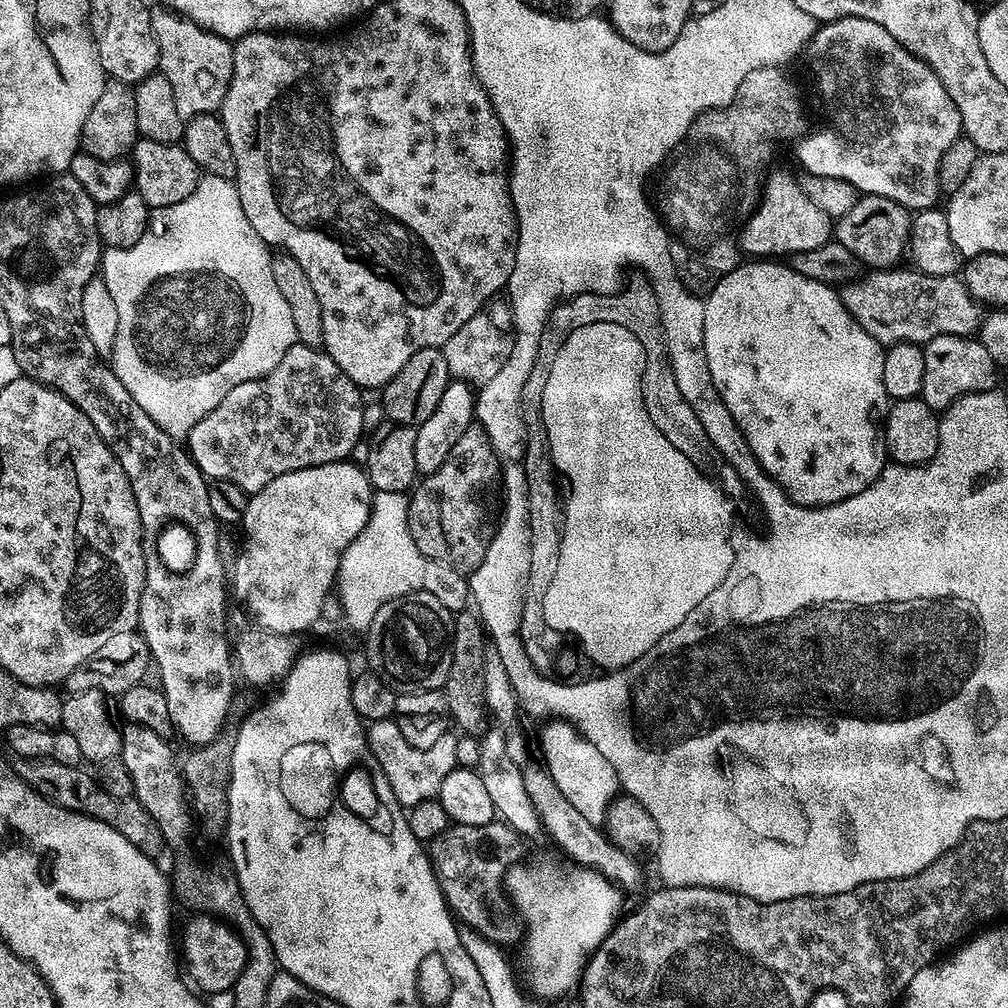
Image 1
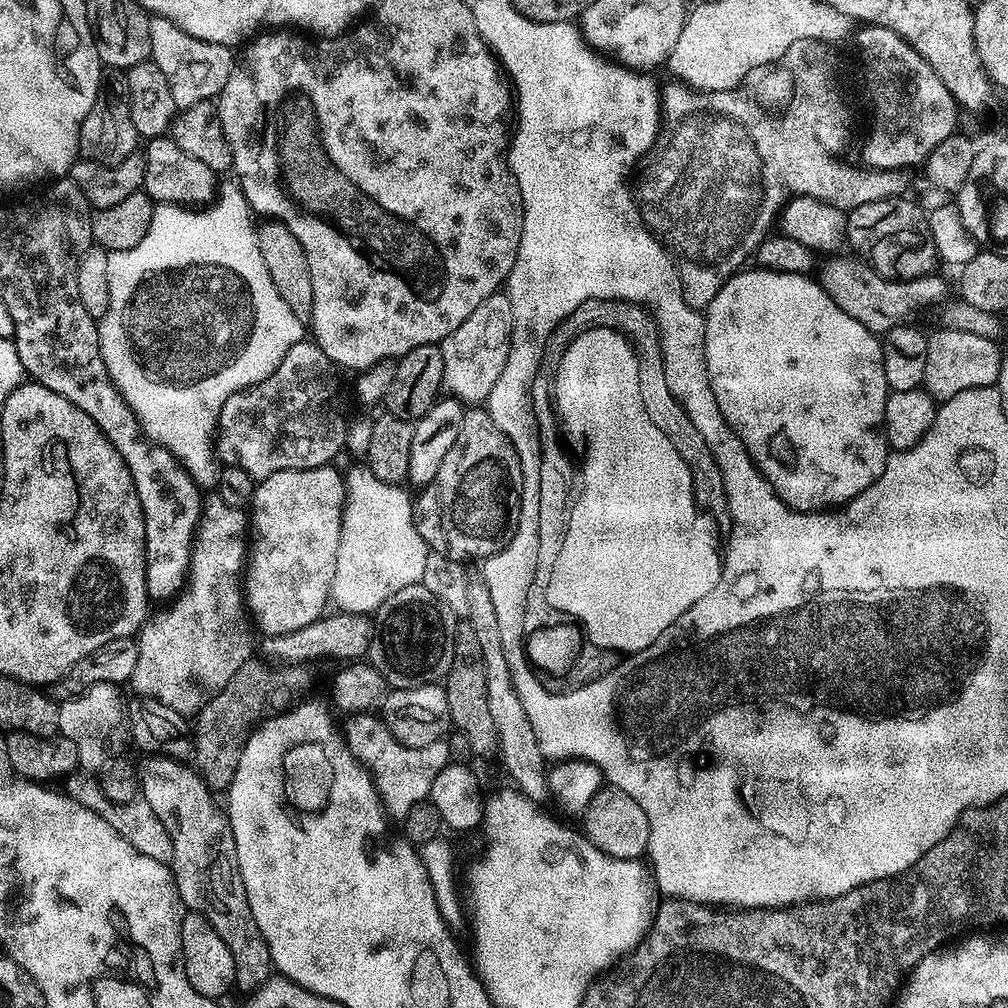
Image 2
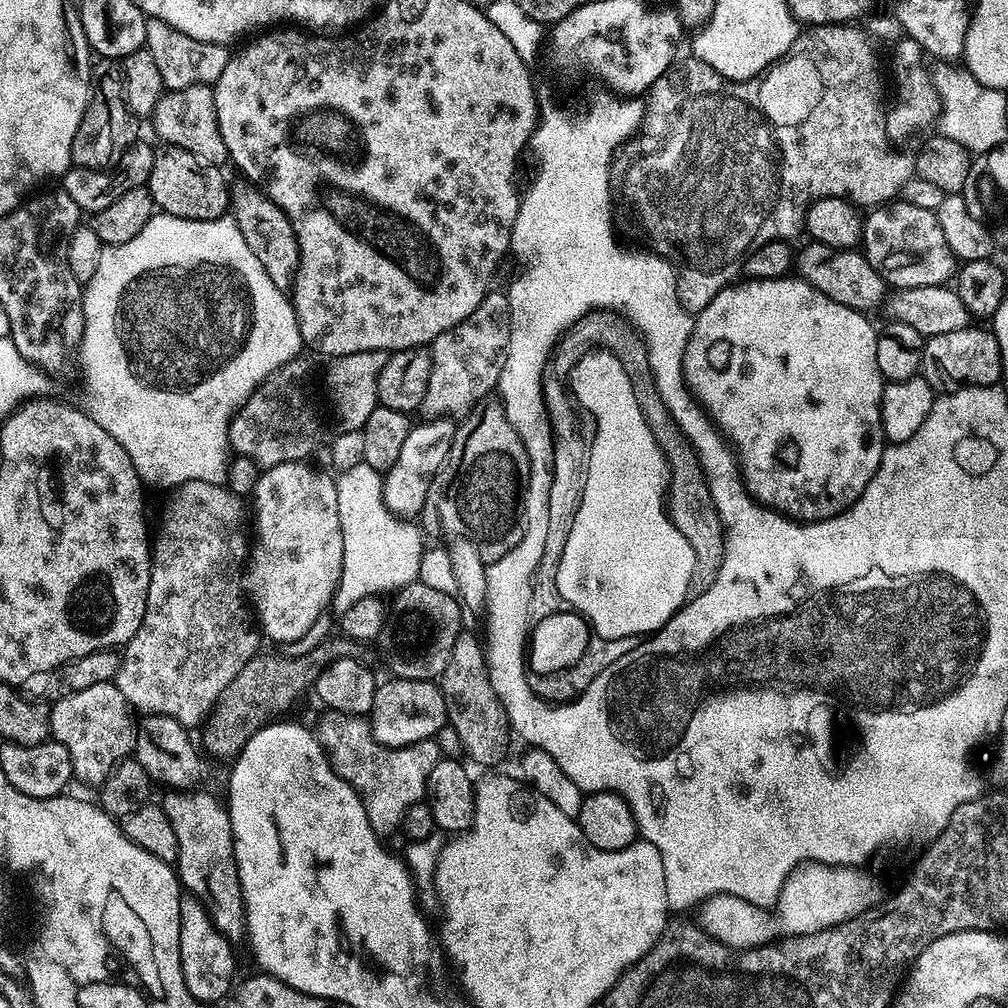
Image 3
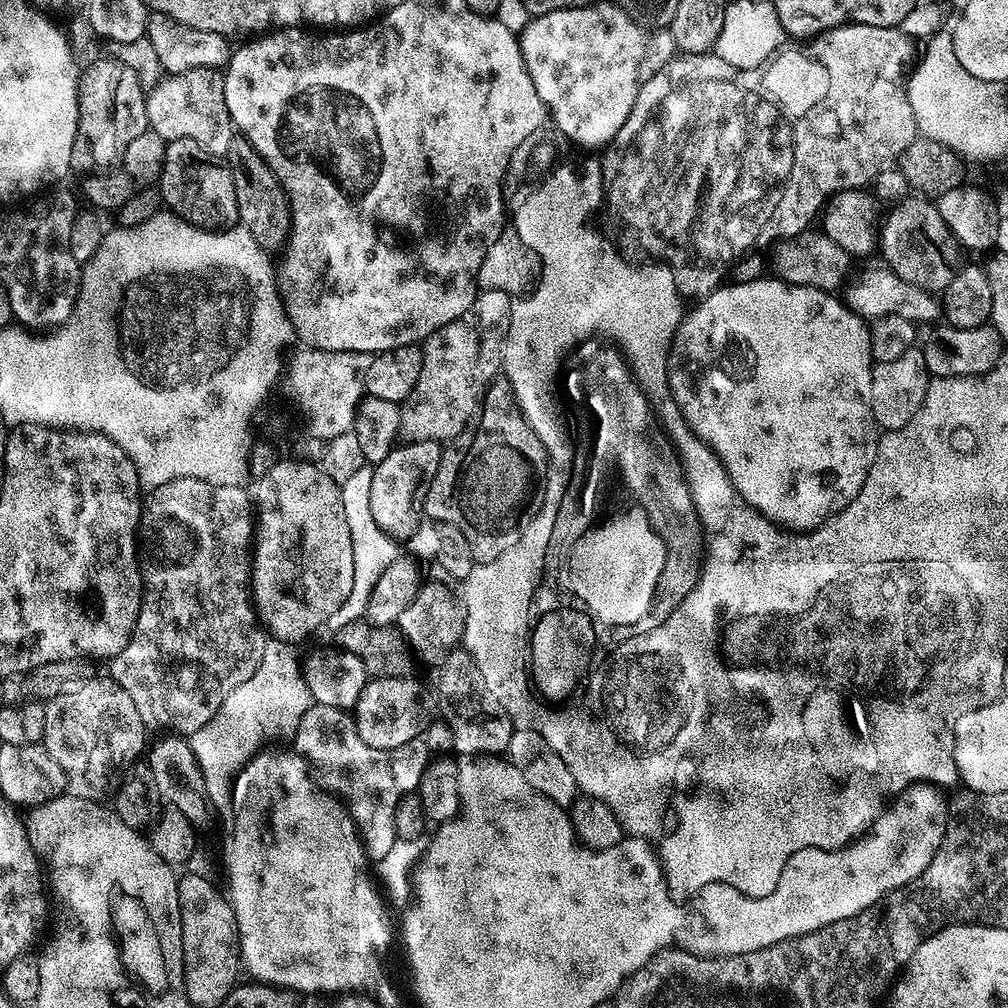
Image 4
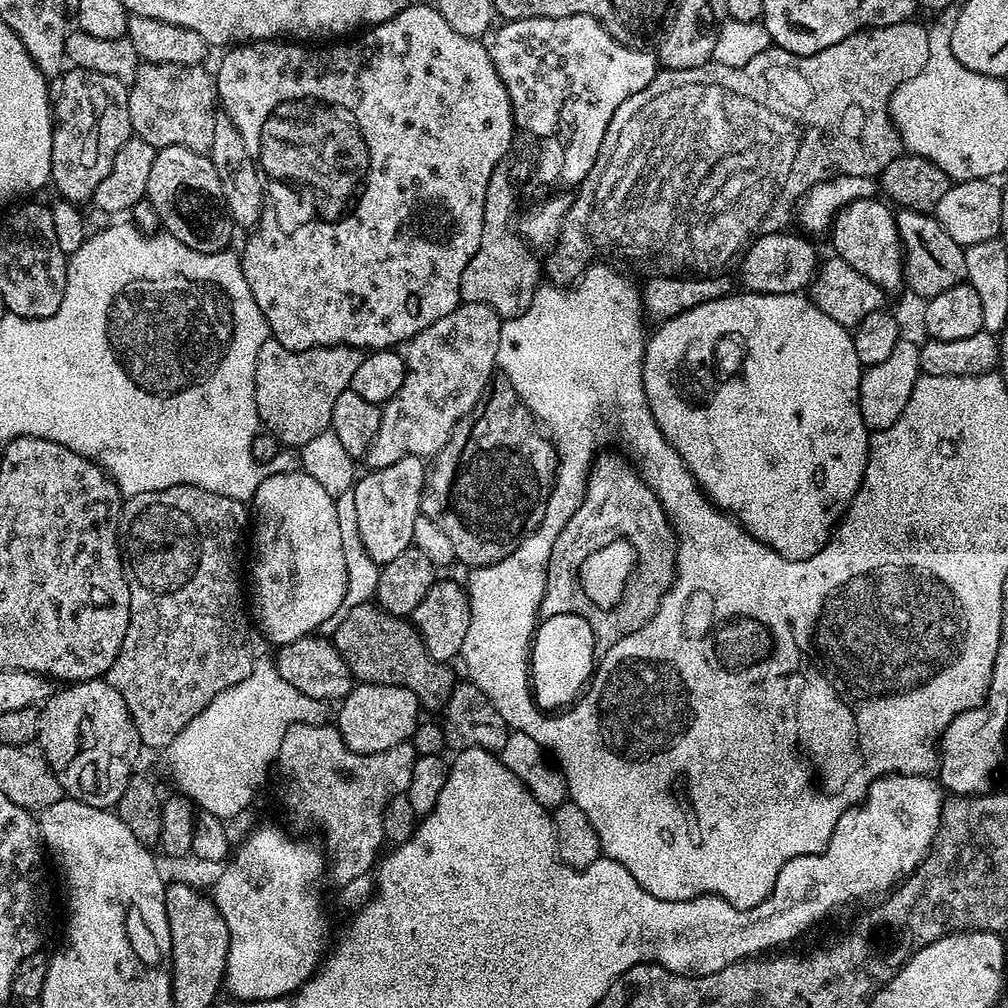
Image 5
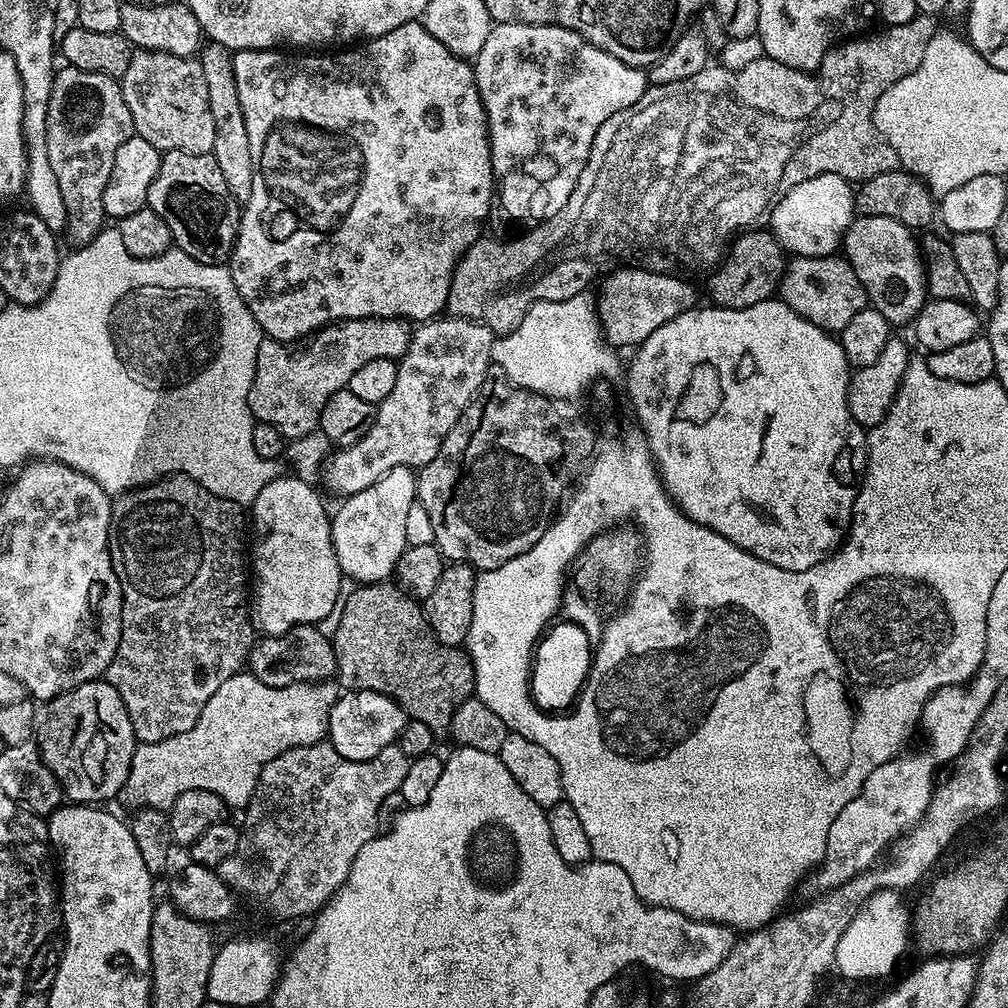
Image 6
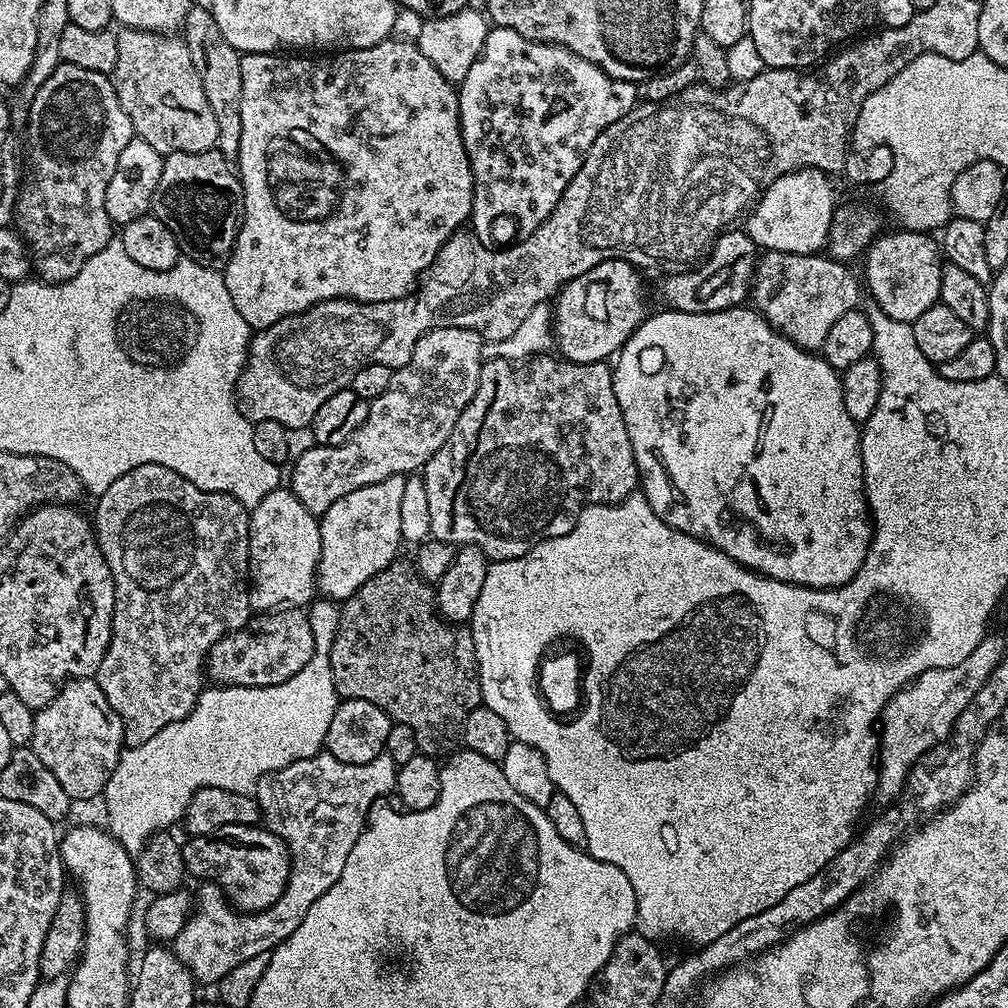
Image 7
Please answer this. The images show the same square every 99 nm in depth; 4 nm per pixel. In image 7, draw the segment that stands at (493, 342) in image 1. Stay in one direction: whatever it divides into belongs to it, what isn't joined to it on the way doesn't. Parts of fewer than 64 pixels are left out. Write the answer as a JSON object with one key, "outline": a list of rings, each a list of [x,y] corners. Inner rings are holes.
{"outline":[[[435,328],[420,336],[414,354],[410,354],[410,362],[393,371],[386,394],[378,394],[378,398],[370,401],[366,422],[362,422],[346,442],[339,446],[315,446],[294,460],[290,490],[300,499],[302,506],[319,518],[338,502],[338,498],[346,498],[346,494],[362,490],[362,486],[374,486],[374,482],[382,482],[382,478],[419,473],[442,442],[450,438],[450,430],[454,430],[462,410],[470,406],[478,390],[482,363],[480,351],[484,343],[481,333],[469,328]]]}

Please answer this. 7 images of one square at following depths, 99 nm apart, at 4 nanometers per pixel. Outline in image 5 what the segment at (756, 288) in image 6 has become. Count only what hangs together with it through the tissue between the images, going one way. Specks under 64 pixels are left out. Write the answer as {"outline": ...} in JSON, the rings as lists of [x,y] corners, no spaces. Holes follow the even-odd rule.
{"outline":[[[791,231],[771,232],[765,236],[758,236],[751,241],[743,249],[742,255],[739,257],[740,264],[740,280],[738,276],[738,284],[744,292],[757,292],[765,296],[766,294],[800,294],[811,285],[814,277],[816,277],[816,269],[818,267],[818,259],[816,260],[816,248],[810,244],[803,235],[791,236]]]}

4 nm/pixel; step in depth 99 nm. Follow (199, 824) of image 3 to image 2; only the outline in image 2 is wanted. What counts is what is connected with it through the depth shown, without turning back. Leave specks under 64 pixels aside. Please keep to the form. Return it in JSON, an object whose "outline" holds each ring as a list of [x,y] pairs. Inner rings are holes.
{"outline":[[[148,754],[144,761],[139,761],[138,775],[142,798],[158,814],[158,822],[166,826],[166,834],[170,834],[170,842],[174,842],[174,854],[170,861],[172,877],[176,880],[176,895],[179,903],[185,909],[198,912],[218,930],[218,938],[230,946],[234,954],[236,967],[235,987],[241,988],[244,994],[251,994],[268,981],[273,975],[270,946],[266,946],[266,938],[262,938],[262,930],[258,930],[258,922],[254,922],[254,914],[250,914],[250,902],[246,898],[246,886],[242,886],[242,874],[238,870],[238,858],[234,846],[232,827],[228,825],[228,817],[223,811],[216,809],[212,801],[213,793],[196,772],[196,769],[187,764],[179,764],[179,759],[168,754]]]}

